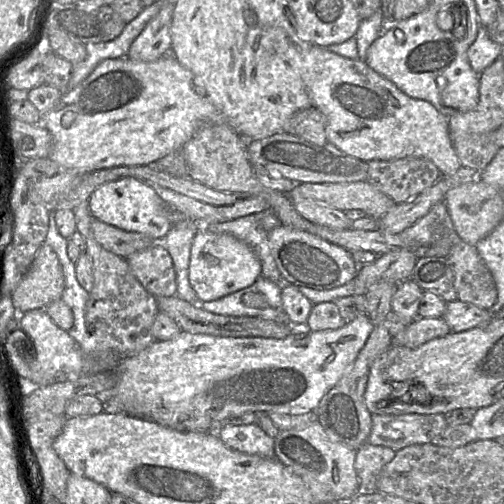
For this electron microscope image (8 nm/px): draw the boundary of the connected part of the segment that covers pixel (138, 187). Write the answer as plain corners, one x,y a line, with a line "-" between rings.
124,177
99,186
88,200
91,215
112,226
128,232
142,233
163,240
172,227
169,207
163,199
144,182

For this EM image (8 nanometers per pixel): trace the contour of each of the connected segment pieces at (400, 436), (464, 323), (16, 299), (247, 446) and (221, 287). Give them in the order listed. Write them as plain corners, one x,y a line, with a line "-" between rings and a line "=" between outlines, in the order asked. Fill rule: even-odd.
372,414
368,437
371,445
389,447
393,451
414,445
427,444
440,434
448,423
443,414
=
456,300
447,302
442,318
451,332
461,332
486,323
492,315
490,309
479,308
474,304
=
42,244
28,271
12,293
12,303
19,313
34,309
45,309
50,303
61,299
64,284
64,274
56,253
50,246
=
224,423
217,430
217,434
221,441
231,449
264,458
275,457
274,438
269,436
255,423
=
201,227
190,251
189,283
200,302
213,301
252,285
261,276
261,262
253,249
236,237

